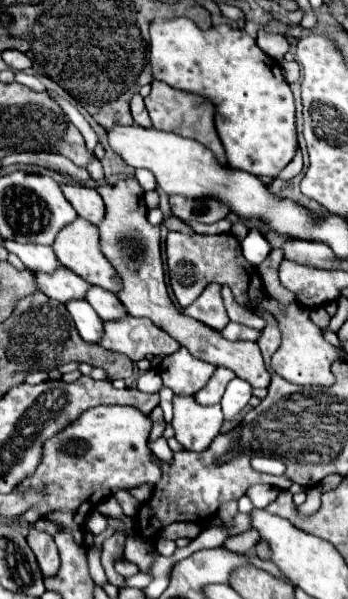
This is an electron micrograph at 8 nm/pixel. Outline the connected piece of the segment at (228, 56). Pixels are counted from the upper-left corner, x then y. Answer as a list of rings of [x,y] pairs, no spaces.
[[[186,17],[154,19],[150,23],[150,65],[156,81],[186,93],[196,93],[214,105],[214,125],[232,169],[274,179],[294,159],[298,141],[292,91],[282,77],[278,61],[268,57],[256,45],[256,39],[252,39],[246,31],[232,29],[230,25],[214,25],[202,31],[192,19]]]

